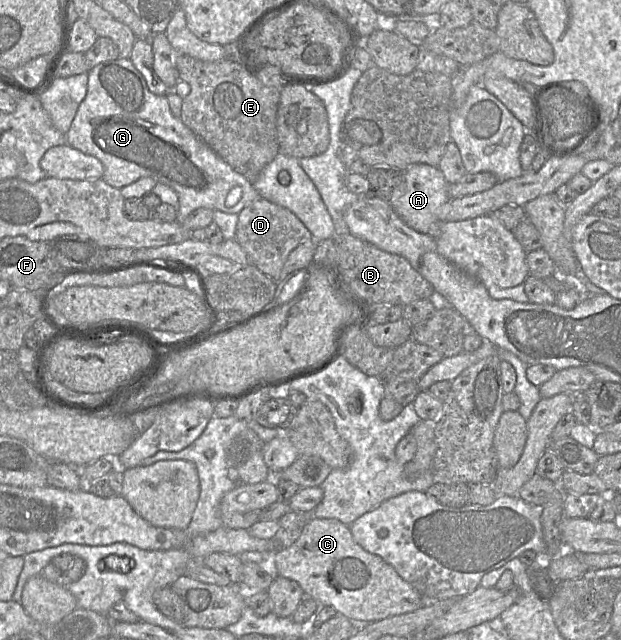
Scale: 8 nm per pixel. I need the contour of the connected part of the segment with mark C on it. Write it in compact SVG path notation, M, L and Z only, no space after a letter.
M312 514L302 528L299 538L291 546L280 548L272 553L270 567L275 575L298 582L304 591L304 594L314 598L318 604L332 606L339 614L351 619L354 622L375 622L392 616L410 613L419 609L426 602L423 596L411 584L405 581L390 564L384 561L381 557L364 550L354 540L349 526L343 524L337 519L318 518Z

